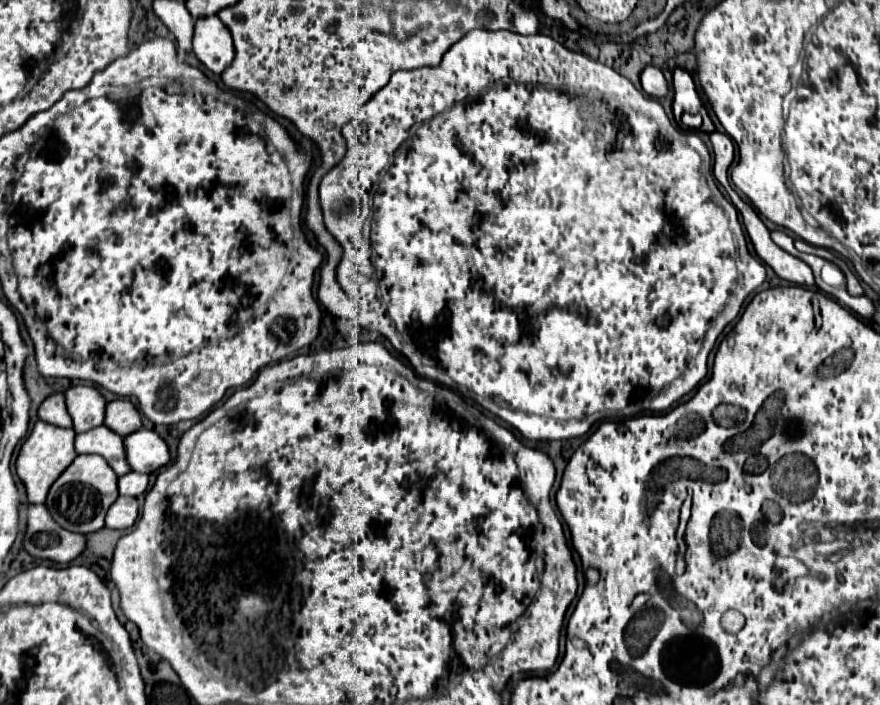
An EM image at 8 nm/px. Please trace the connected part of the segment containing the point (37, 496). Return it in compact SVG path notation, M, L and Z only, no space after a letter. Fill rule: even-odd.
M45 421L35 423L35 429L27 437L27 441L23 443L19 457L17 457L17 475L25 483L29 503L45 503L51 485L57 481L61 471L65 471L69 467L69 463L73 463L73 459L77 457L73 443L75 443L73 429L55 427L55 425L49 425Z

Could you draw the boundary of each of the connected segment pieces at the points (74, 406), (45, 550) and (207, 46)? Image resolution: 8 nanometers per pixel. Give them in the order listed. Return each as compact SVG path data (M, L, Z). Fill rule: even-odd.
M87 385L71 387L65 393L65 399L77 433L103 425L107 401L95 387L87 387Z
M29 505L23 547L33 557L69 563L87 549L87 537L83 533L67 531L55 523L45 505Z
M195 19L193 53L215 75L221 75L235 59L235 47L229 29L221 19Z

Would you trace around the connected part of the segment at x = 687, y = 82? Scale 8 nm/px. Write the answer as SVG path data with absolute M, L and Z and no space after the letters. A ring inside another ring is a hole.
M677 69L673 73L673 89L675 89L675 99L673 99L673 113L677 123L681 125L681 115L683 113L691 113L691 115L701 115L703 117L703 125L699 127L699 131L705 133L713 133L713 121L707 115L707 109L703 105L703 101L699 99L699 93L695 89L695 83L691 79L691 75L683 69Z

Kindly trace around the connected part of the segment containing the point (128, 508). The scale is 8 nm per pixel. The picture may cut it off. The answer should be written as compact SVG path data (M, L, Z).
M119 497L117 503L109 509L109 515L105 519L105 525L109 529L129 529L139 515L139 503L135 497Z

